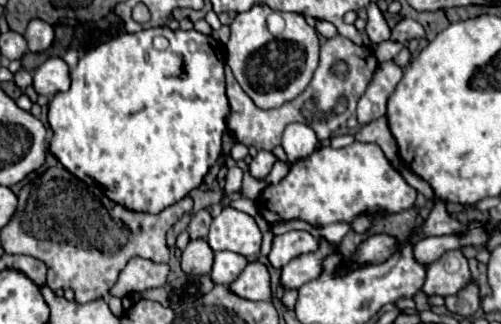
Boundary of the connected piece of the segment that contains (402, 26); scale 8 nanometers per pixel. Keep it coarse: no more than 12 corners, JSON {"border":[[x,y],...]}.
{"border":[[402,19],[392,29],[392,39],[408,43],[424,39],[424,27],[414,19]]}

